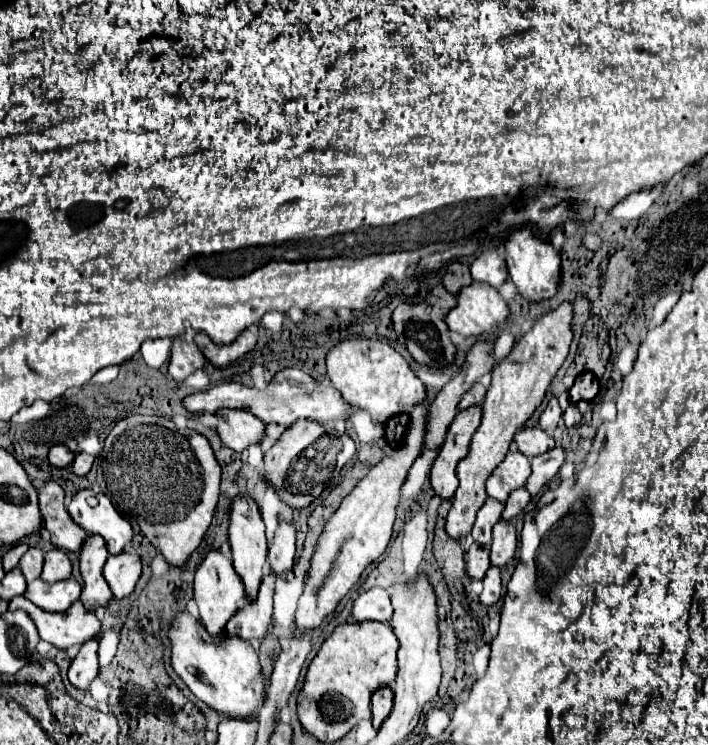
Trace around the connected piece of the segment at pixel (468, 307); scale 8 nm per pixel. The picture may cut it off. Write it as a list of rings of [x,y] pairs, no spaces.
[[[474,281],[456,293],[456,305],[444,315],[450,331],[464,337],[480,337],[494,331],[508,315],[508,305],[488,283]]]

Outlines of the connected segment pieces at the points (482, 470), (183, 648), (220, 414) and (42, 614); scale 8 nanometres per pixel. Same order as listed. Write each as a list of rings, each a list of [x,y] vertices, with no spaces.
[[[562,303],[554,311],[540,317],[534,323],[534,327],[516,341],[512,351],[502,361],[498,361],[496,367],[492,369],[492,385],[488,387],[486,401],[482,407],[484,411],[482,423],[472,437],[468,455],[458,463],[456,469],[460,487],[452,497],[452,509],[446,519],[446,533],[454,541],[464,541],[470,535],[474,517],[488,497],[484,489],[486,479],[496,469],[496,465],[506,457],[514,433],[542,403],[550,381],[554,379],[556,371],[568,357],[568,347],[572,341],[572,315],[574,315],[572,303]]]
[[[190,611],[176,613],[168,629],[168,639],[172,669],[200,701],[230,717],[246,717],[260,709],[266,683],[258,681],[258,655],[246,639],[236,635],[212,637],[206,633],[204,625],[190,615]]]
[[[222,409],[216,411],[216,417],[222,443],[234,451],[246,449],[248,445],[260,441],[260,435],[264,435],[264,423],[248,411]]]
[[[16,595],[10,599],[8,609],[10,611],[16,611],[16,609],[28,611],[28,615],[32,615],[32,621],[38,627],[40,639],[52,643],[58,649],[68,649],[70,645],[84,643],[84,641],[96,637],[100,631],[100,621],[98,621],[96,613],[86,609],[82,601],[72,603],[72,607],[68,611],[56,615],[56,613],[48,613],[48,611],[36,607],[24,595]]]

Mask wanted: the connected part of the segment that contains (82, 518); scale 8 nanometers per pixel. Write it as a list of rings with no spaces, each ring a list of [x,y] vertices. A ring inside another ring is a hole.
[[[90,489],[78,491],[68,505],[68,513],[74,519],[74,523],[78,523],[82,529],[86,529],[86,533],[102,535],[108,543],[106,547],[108,547],[110,555],[118,555],[120,551],[124,551],[130,545],[132,527],[114,509],[112,501],[106,495],[96,495],[98,497],[96,507],[88,505],[90,495],[92,495]]]

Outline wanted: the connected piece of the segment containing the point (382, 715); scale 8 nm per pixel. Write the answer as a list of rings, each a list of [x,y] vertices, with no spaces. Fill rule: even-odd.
[[[386,685],[372,693],[372,715],[374,715],[372,723],[374,723],[374,727],[382,725],[382,721],[390,715],[390,709],[392,709],[392,689]]]

